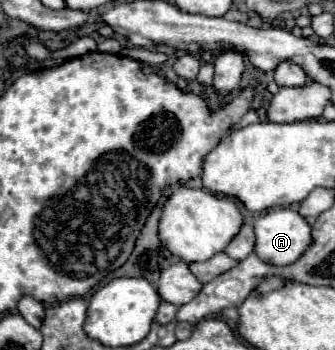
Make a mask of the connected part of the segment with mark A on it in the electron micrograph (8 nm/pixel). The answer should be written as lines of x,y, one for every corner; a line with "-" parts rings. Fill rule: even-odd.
271,209
255,219
255,255
269,265
291,265
311,245
311,227
291,209

